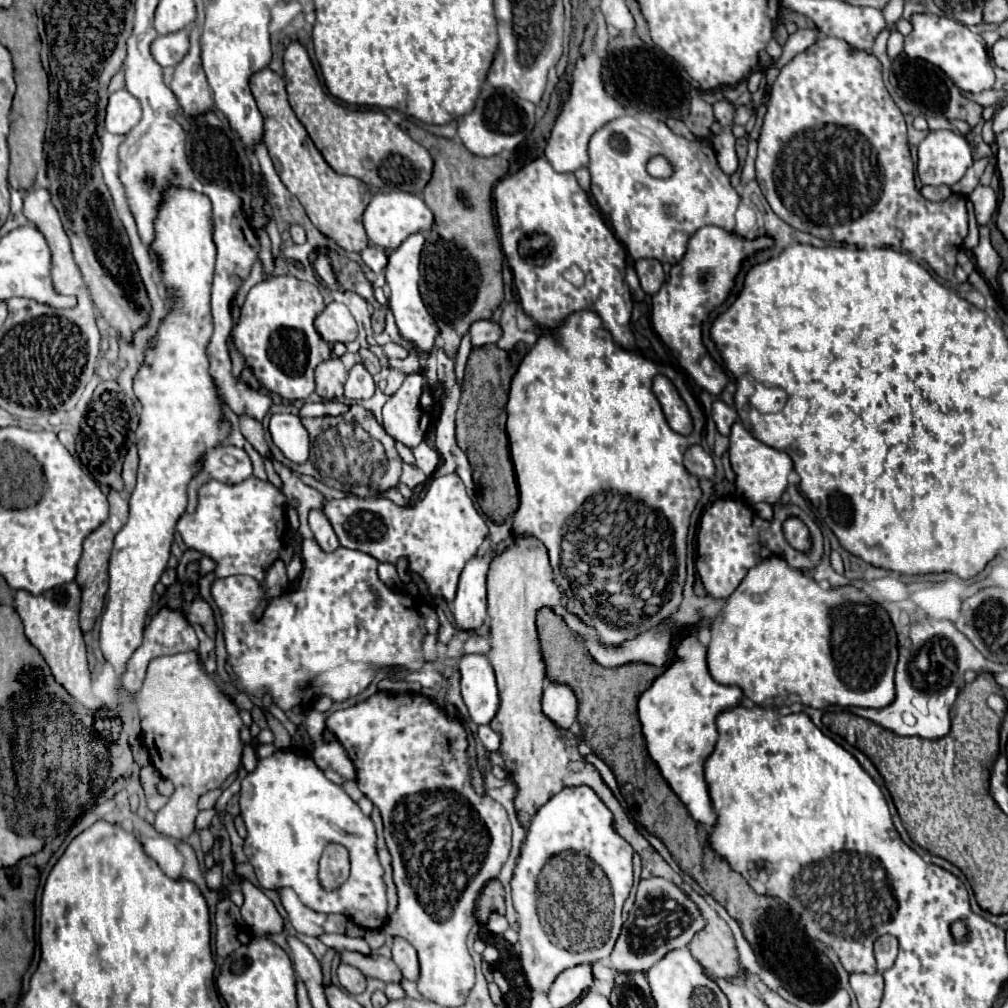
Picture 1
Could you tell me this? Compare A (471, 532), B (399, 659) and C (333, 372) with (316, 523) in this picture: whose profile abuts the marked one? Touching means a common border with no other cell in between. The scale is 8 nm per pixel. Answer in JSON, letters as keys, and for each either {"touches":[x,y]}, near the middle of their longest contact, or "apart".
{"A":{"touches":[331,526]},"B":{"touches":[324,550]},"C":"apart"}

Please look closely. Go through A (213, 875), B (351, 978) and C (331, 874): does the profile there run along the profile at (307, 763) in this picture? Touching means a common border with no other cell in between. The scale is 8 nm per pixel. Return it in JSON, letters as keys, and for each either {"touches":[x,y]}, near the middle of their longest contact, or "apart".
{"A":"apart","B":"apart","C":{"touches":[319,866]}}

